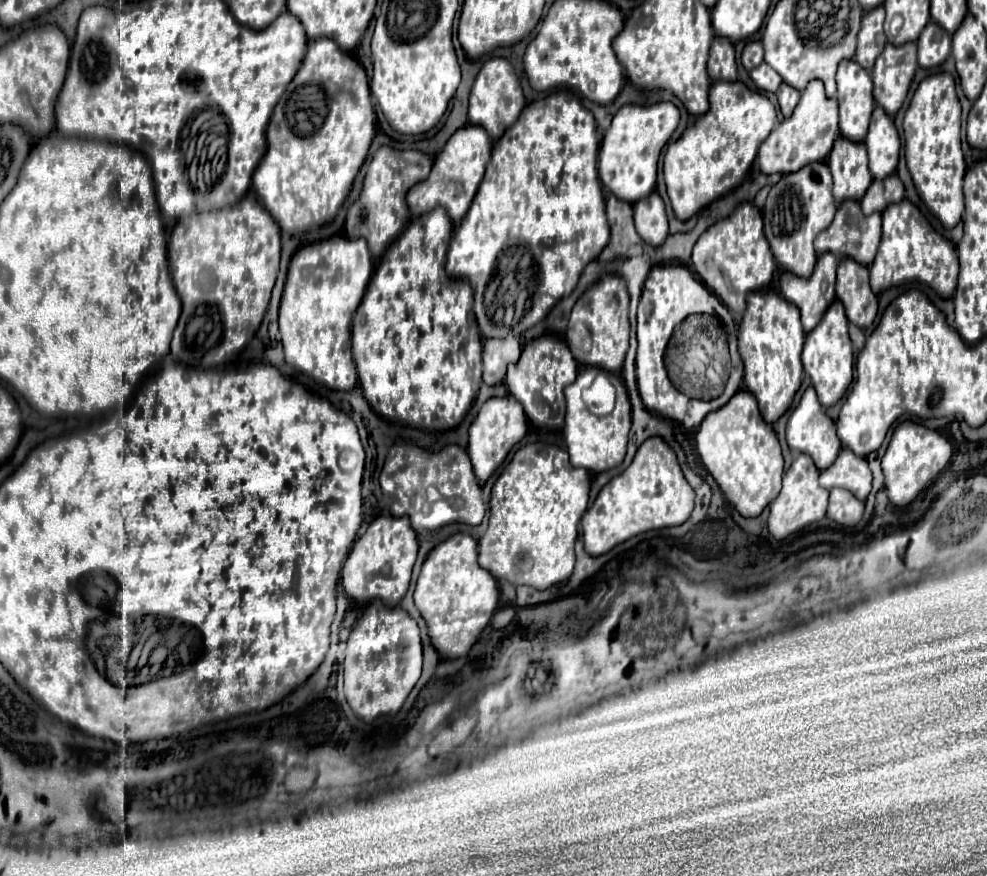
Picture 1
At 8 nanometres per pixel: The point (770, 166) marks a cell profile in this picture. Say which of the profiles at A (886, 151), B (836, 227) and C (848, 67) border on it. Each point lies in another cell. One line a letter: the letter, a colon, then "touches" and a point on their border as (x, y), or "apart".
A: apart
B: apart
C: touches (837, 116)

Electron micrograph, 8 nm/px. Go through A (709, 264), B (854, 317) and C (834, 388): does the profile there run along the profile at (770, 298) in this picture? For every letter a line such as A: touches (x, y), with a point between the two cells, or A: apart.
A: touches (745, 301)
B: apart
C: touches (801, 356)

